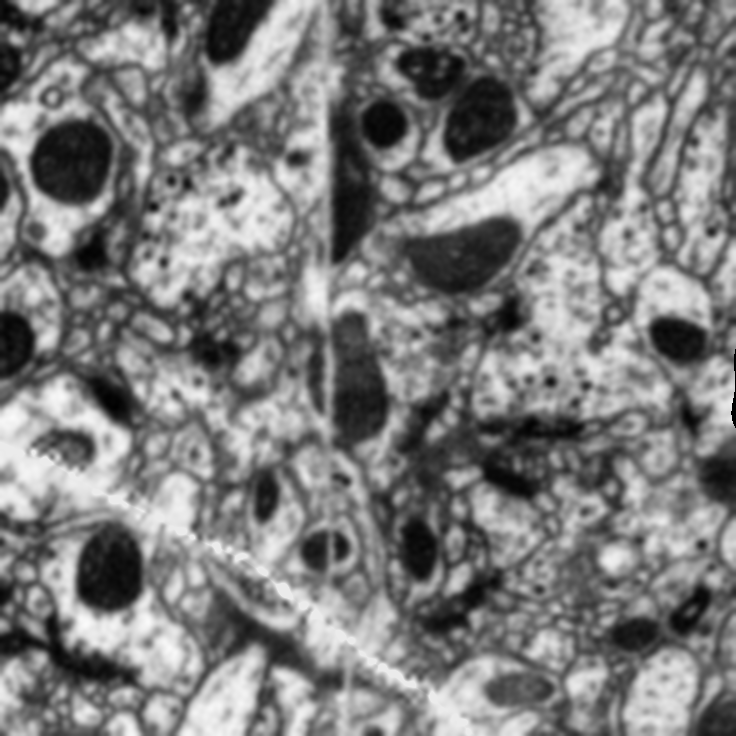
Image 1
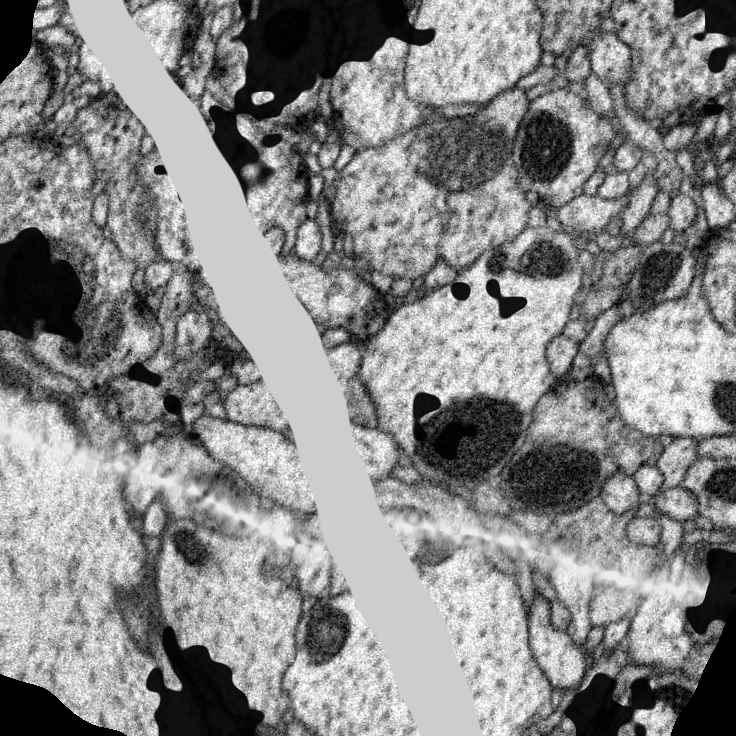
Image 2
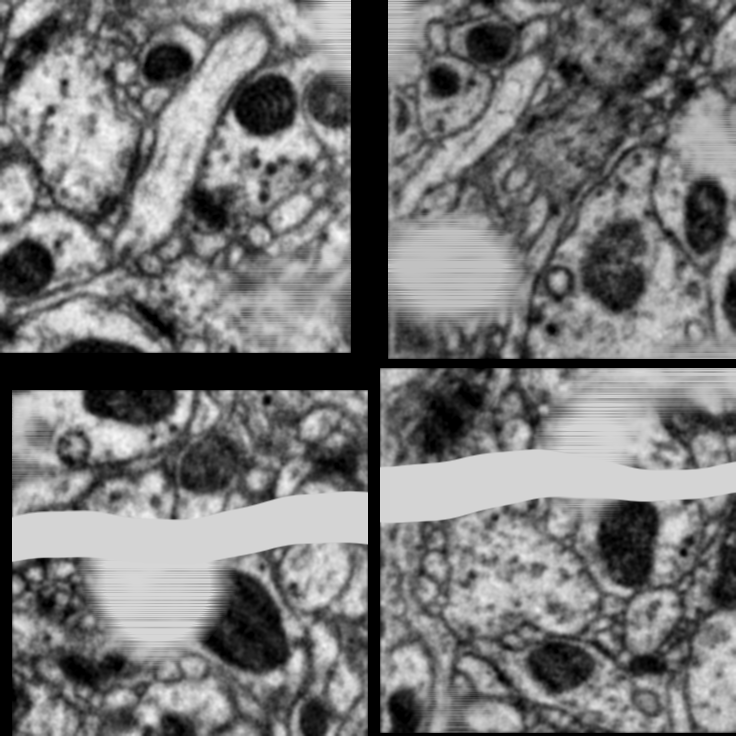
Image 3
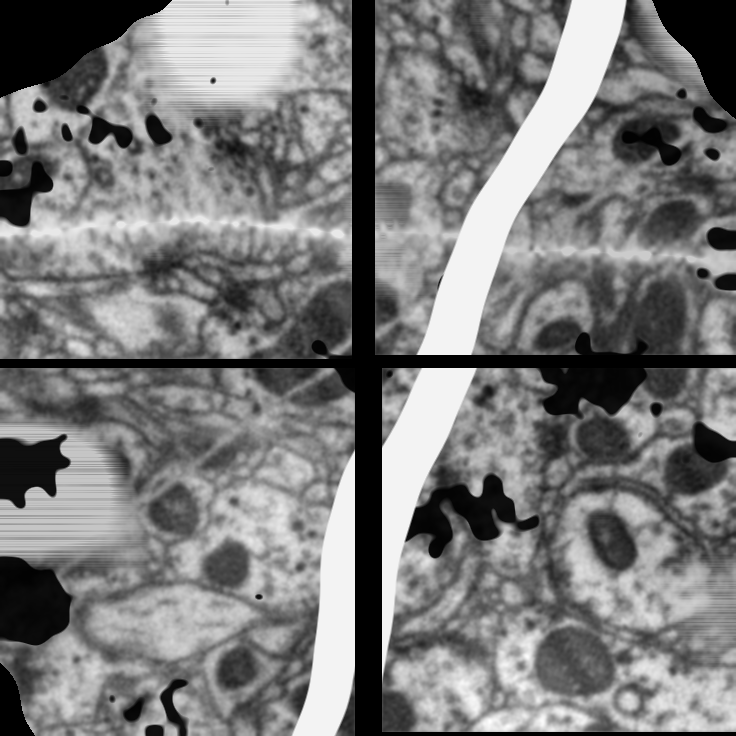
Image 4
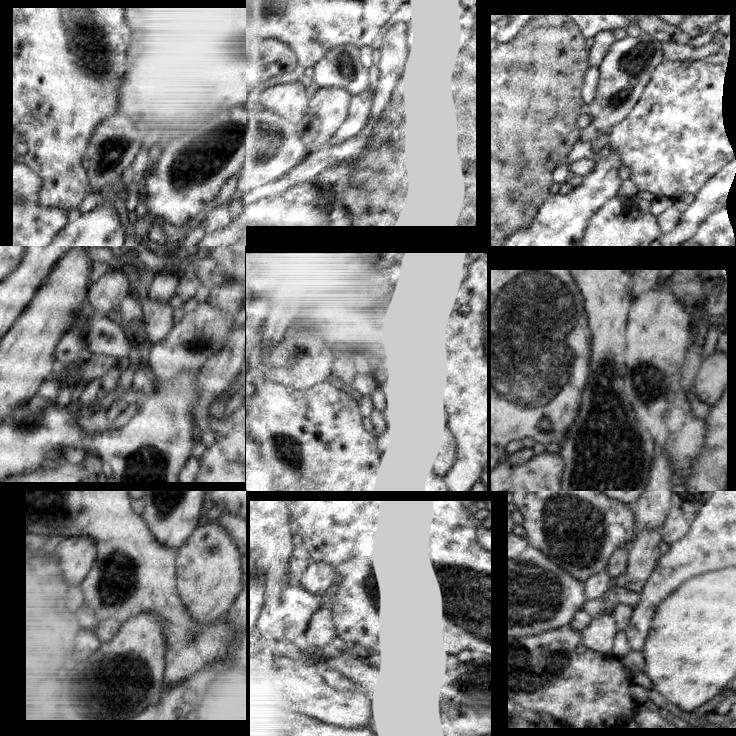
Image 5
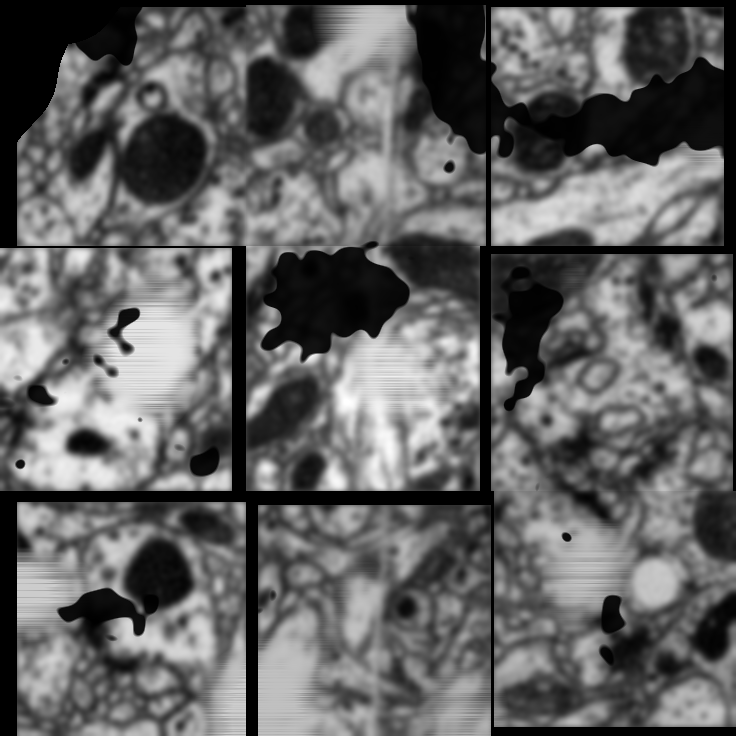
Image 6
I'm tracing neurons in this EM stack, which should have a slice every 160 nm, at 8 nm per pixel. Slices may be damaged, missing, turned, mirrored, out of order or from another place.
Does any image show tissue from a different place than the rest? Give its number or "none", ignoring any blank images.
2

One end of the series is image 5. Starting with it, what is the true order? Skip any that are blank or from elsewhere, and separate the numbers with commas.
5, 3, 4, 1, 6

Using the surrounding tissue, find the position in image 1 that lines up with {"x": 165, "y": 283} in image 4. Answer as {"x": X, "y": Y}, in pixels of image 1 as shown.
{"x": 490, "y": 279}

